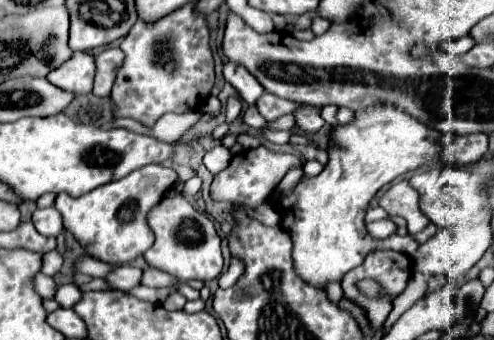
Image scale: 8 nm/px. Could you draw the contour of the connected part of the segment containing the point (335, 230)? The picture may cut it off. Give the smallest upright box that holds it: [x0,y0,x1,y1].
[276,105,442,289]

